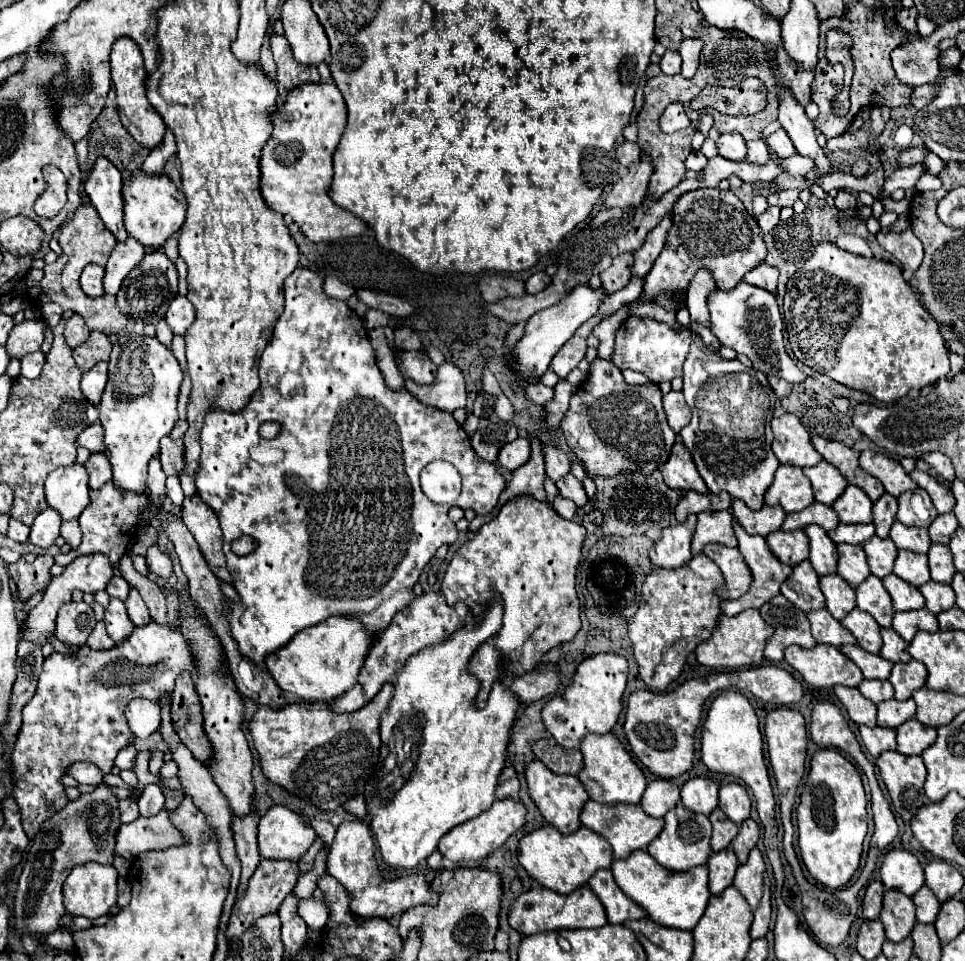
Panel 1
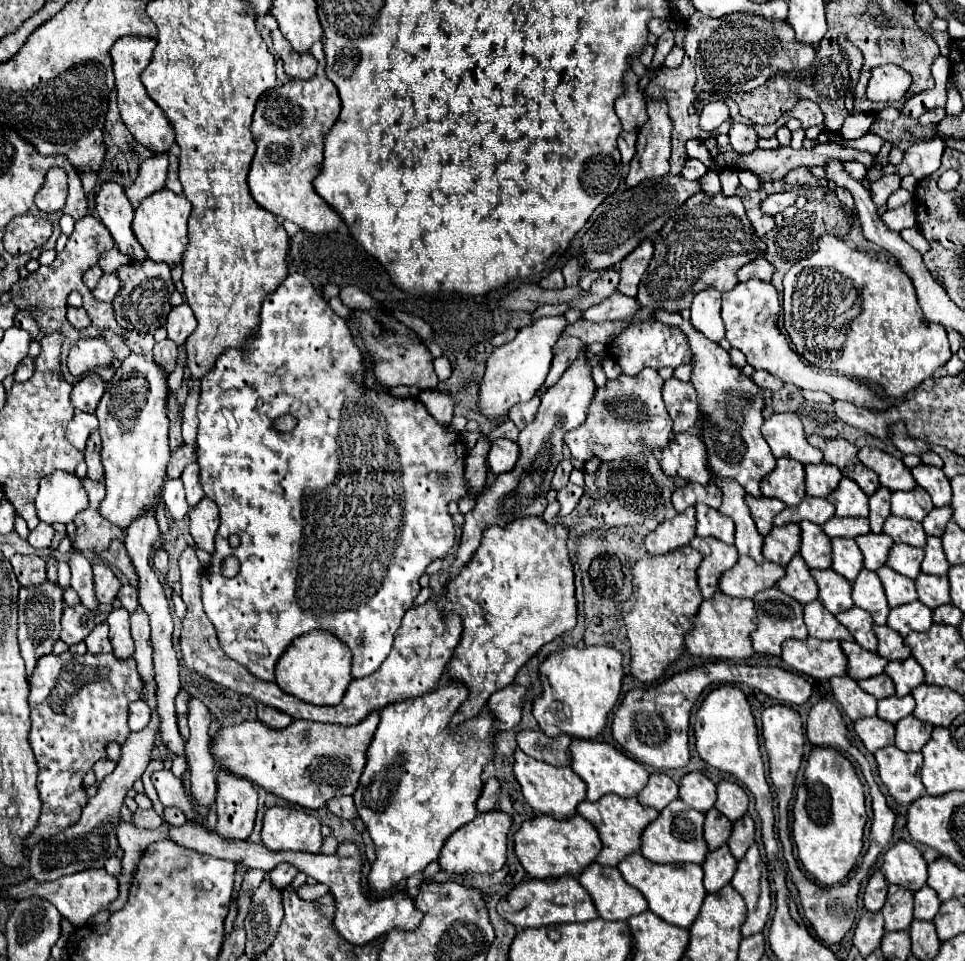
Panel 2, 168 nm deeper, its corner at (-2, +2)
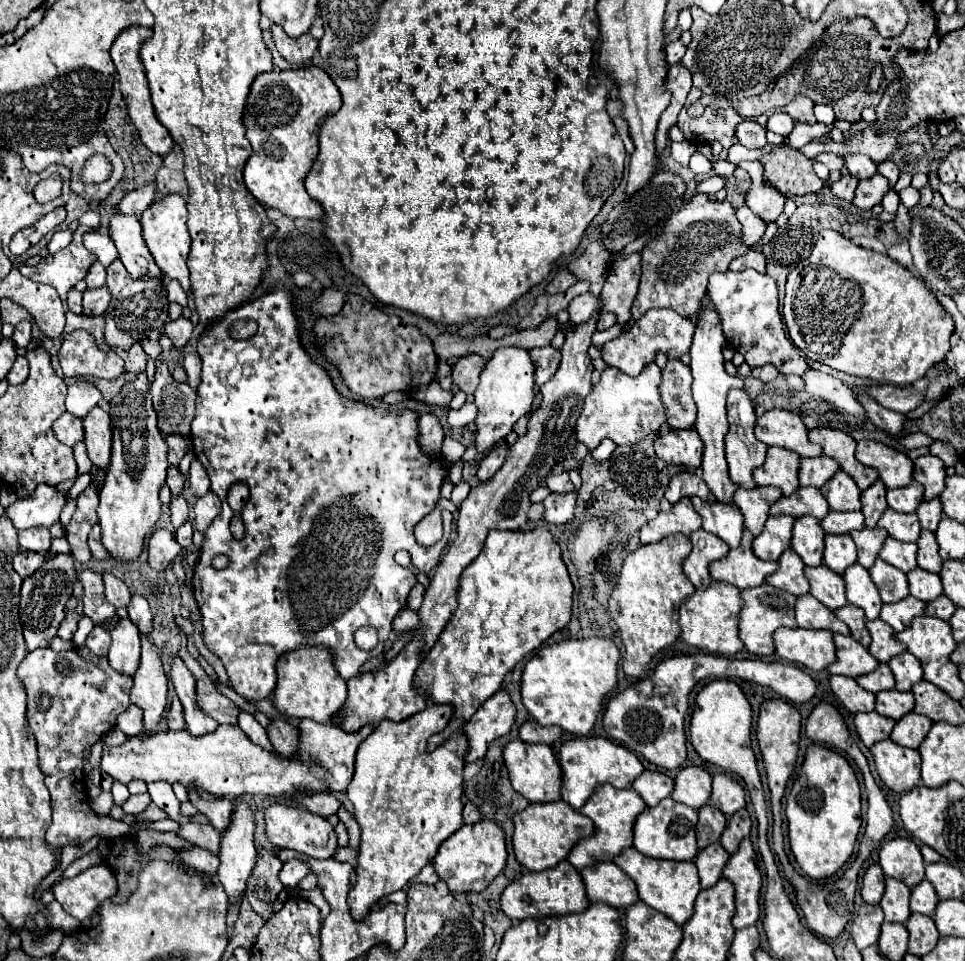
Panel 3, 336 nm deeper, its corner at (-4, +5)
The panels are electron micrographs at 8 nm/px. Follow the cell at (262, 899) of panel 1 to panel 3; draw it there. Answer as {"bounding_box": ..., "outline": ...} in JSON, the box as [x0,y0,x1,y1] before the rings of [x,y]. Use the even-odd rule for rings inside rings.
{"bounding_box":[280,859,308,887],"outline":[[[290,859],[284,863],[282,871],[280,871],[280,881],[286,887],[296,887],[304,877],[308,875],[308,865],[304,861],[298,859]]]}

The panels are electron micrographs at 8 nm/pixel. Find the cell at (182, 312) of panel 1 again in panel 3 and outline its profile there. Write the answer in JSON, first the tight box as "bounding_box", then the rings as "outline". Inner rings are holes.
{"bounding_box":[166,317,192,347],"outline":[[[178,317],[176,321],[166,323],[166,335],[174,343],[174,347],[184,347],[192,335],[192,321],[188,317]]]}

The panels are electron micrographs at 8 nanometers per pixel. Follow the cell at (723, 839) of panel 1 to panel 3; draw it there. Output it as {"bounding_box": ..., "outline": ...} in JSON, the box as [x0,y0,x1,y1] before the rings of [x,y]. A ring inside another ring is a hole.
{"bounding_box":[696,805,726,849],"outline":[[[706,805],[700,809],[700,819],[698,819],[698,827],[696,827],[696,835],[698,835],[698,847],[704,849],[710,843],[716,843],[722,835],[726,827],[726,817],[724,813],[714,805]]]}

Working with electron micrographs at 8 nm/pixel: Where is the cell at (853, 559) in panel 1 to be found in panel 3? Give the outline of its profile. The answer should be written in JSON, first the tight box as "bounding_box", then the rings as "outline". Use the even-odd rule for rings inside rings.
{"bounding_box":[824,535,856,575],"outline":[[[826,535],[826,551],[824,551],[824,565],[844,575],[844,571],[856,563],[856,545],[854,539],[844,535]]]}

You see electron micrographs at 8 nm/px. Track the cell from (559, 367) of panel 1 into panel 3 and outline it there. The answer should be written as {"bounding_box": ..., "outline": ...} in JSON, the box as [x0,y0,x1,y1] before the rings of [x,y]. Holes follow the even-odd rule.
{"bounding_box":[532,347,562,385],"outline":[[[540,347],[540,349],[532,349],[532,359],[536,359],[536,383],[544,385],[558,371],[562,353],[560,349],[554,347]]]}

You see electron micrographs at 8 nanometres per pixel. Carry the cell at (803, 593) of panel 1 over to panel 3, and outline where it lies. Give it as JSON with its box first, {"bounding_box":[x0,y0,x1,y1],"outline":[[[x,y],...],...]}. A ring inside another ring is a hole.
{"bounding_box":[766,551,810,597],"outline":[[[784,551],[778,561],[778,571],[766,581],[778,589],[784,589],[796,597],[810,591],[810,583],[804,575],[804,561],[792,551]]]}

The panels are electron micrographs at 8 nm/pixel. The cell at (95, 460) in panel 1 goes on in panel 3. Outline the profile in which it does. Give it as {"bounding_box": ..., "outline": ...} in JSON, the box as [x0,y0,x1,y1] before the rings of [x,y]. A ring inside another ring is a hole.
{"bounding_box":[84,407,112,469],"outline":[[[94,407],[86,417],[84,417],[84,431],[86,431],[86,449],[88,457],[94,467],[106,469],[110,463],[110,445],[112,445],[112,431],[110,431],[110,415]]]}

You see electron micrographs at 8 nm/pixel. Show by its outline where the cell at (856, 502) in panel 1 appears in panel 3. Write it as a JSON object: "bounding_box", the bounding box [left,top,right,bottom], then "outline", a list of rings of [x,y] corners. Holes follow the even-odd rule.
{"bounding_box":[822,471,860,511],"outline":[[[838,471],[822,489],[832,511],[860,511],[860,489],[850,475]]]}

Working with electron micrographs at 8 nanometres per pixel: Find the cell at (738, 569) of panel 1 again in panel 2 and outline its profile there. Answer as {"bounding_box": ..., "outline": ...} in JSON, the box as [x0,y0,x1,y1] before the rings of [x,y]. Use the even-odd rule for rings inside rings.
{"bounding_box":[690,538,738,598],"outline":[[[694,538],[690,542],[692,548],[702,552],[702,564],[698,566],[698,586],[704,598],[712,598],[718,589],[718,578],[724,570],[730,570],[738,562],[738,552],[734,546],[728,546],[714,538]],[[700,544],[708,548],[702,550]]]}

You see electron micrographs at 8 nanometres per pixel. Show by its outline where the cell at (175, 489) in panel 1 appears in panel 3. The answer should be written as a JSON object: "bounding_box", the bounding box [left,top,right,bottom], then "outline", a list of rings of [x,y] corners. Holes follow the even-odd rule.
{"bounding_box":[170,497,188,527],"outline":[[[172,497],[172,503],[170,503],[170,511],[172,511],[172,523],[174,527],[180,527],[180,523],[184,523],[184,519],[188,519],[188,513],[186,513],[186,501],[176,501],[176,497]]]}

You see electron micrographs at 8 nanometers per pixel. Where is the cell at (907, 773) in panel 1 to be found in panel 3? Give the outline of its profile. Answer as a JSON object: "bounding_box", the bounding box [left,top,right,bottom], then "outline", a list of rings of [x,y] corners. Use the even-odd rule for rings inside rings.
{"bounding_box":[870,741,922,793],"outline":[[[880,741],[870,747],[876,771],[880,779],[896,793],[908,793],[922,783],[920,779],[920,753],[916,749],[908,749],[896,745],[894,741]]]}

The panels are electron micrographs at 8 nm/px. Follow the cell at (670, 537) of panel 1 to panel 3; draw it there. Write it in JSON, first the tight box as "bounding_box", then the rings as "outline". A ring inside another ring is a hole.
{"bounding_box":[640,499,702,545],"outline":[[[680,499],[680,503],[672,505],[668,513],[658,513],[654,521],[648,521],[640,529],[640,541],[644,545],[648,543],[658,543],[668,535],[682,533],[690,535],[702,527],[700,515],[694,511],[694,505],[690,499]]]}

